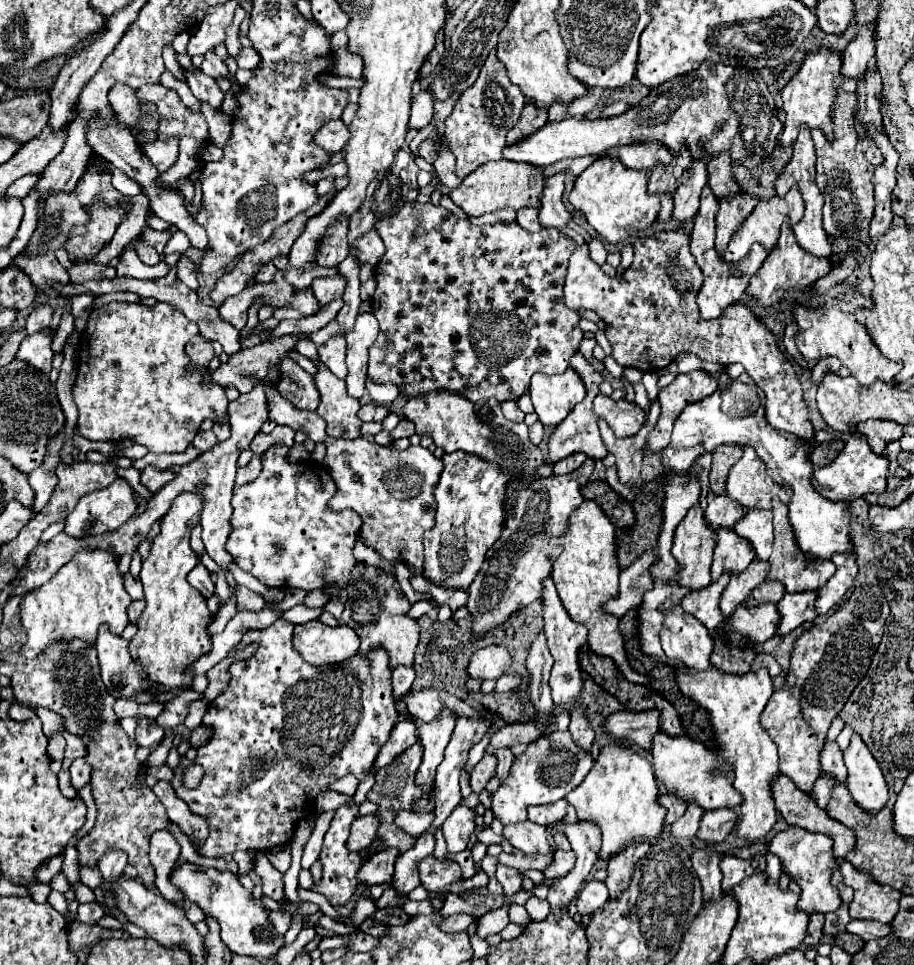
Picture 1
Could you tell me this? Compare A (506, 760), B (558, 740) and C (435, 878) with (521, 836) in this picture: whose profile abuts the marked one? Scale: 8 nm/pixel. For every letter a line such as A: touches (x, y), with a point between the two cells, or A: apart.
A: apart
B: touches (515, 823)
C: apart

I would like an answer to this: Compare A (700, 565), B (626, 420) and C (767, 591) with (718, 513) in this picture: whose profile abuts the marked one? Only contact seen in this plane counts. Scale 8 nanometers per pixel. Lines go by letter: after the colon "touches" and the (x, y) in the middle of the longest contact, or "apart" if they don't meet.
A: touches (709, 525)
B: apart
C: apart

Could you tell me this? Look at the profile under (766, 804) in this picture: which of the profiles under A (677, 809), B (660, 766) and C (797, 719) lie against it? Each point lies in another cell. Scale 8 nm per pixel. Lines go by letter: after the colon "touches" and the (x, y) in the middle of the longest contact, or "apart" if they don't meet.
A: apart
B: touches (733, 775)
C: touches (767, 732)

